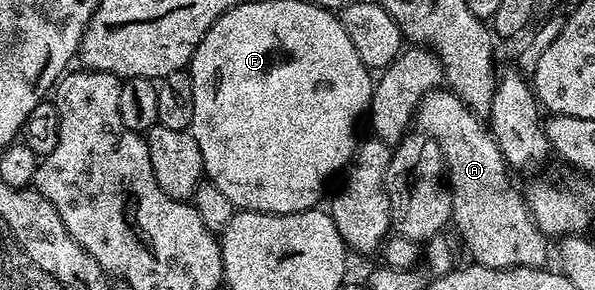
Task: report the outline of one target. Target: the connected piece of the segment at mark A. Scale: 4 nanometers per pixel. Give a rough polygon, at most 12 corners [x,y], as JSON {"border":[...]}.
{"border":[[449,89],[416,126],[442,153],[475,263],[545,267],[547,235],[487,123]]}

